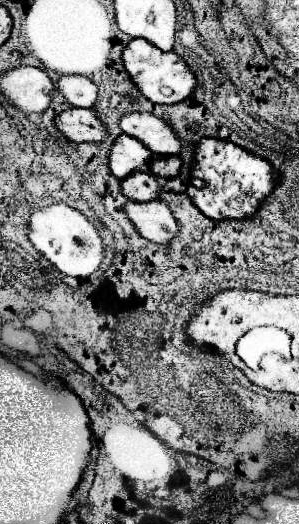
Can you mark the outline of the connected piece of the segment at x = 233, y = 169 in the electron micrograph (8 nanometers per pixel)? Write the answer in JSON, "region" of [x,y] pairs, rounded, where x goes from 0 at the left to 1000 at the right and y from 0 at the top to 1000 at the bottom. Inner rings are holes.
{"region":[[[666,263],[645,294],[645,317],[632,324],[639,340],[679,344],[672,359],[632,355],[625,370],[639,385],[712,420],[746,416],[826,416],[846,412],[880,385],[920,359],[920,324],[880,302],[819,290],[813,282],[786,279],[759,267],[726,263]]]}

